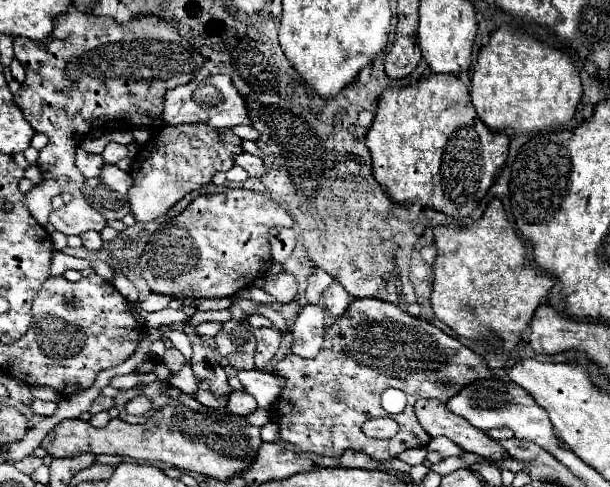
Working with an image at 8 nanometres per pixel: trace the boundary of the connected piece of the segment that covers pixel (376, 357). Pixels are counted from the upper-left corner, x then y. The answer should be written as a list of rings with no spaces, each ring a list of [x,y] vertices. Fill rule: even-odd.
[[[356,299],[348,313],[340,319],[336,319],[330,327],[326,327],[326,341],[320,353],[310,359],[310,381],[306,377],[296,377],[296,387],[282,387],[282,393],[276,401],[276,411],[280,413],[278,423],[278,437],[294,447],[298,447],[304,453],[316,453],[316,455],[328,455],[338,457],[344,449],[358,449],[368,453],[370,457],[376,457],[380,461],[388,461],[396,457],[398,453],[412,449],[412,447],[424,447],[430,437],[426,431],[422,431],[422,425],[418,423],[414,415],[414,403],[418,399],[450,399],[454,397],[460,387],[480,379],[480,377],[492,377],[490,369],[486,367],[484,359],[462,345],[456,337],[446,335],[438,327],[430,325],[428,321],[420,317],[412,317],[406,311],[398,309],[392,303],[384,303],[378,299]],[[388,389],[400,389],[408,397],[408,405],[402,413],[390,415],[398,423],[398,433],[392,439],[380,441],[366,437],[362,433],[362,423],[370,417],[388,417],[388,413],[380,405],[380,395]]]

